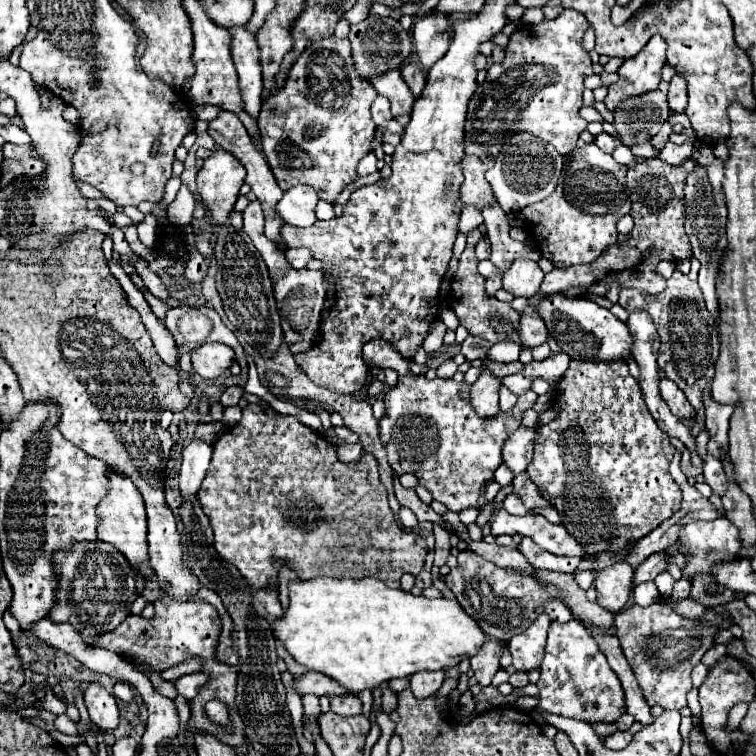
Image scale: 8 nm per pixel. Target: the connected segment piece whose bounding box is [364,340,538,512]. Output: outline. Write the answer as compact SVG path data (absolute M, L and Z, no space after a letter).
M374 340L374 342L366 344L364 346L364 360L370 366L394 368L398 372L398 384L394 388L390 388L384 396L386 414L380 420L380 440L386 448L388 464L394 470L394 474L396 476L402 476L406 472L414 474L418 478L418 484L424 486L432 494L434 500L446 504L452 512L460 512L470 506L478 508L480 486L486 480L490 480L494 476L494 470L502 464L502 444L506 442L506 436L510 436L510 432L520 428L524 412L530 410L538 398L536 392L522 394L510 412L500 412L498 416L494 416L490 420L482 420L474 412L472 404L466 400L460 400L460 396L458 396L460 390L470 390L470 386L466 386L464 382L454 382L452 378L426 380L424 376L414 376L408 370L408 366L412 362L410 360L406 362L402 356L398 356L398 352L394 352L394 348L390 348L390 344L386 344L384 340Z

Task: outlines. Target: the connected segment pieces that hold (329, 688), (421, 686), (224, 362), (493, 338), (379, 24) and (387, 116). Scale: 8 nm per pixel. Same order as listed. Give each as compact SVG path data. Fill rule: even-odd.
M308 672L304 678L294 680L294 688L300 696L316 694L316 696L344 696L348 694L346 688L342 688L334 678L322 674L322 672Z
M438 670L438 672L418 672L414 676L410 676L410 690L416 698L428 698L434 696L438 692L438 688L444 682L446 672Z
M206 342L206 344L198 346L196 350L192 350L190 358L192 358L194 372L198 376L202 376L206 380L214 380L232 366L234 352L232 352L232 348L228 348L224 344Z
M478 230L470 232L468 236L468 244L466 244L466 250L462 252L460 256L460 262L458 262L458 272L452 280L452 290L450 290L450 296L452 296L452 304L450 308L456 312L460 324L472 334L472 336L480 336L492 344L498 344L498 342L516 342L520 344L522 350L526 350L526 346L520 342L518 338L518 322L520 322L520 312L516 312L510 304L504 304L500 300L496 300L494 296L490 298L486 294L486 288L484 288L484 276L478 272L478 258L474 254L474 246L476 242L482 238L482 234Z
M370 14L362 24L350 26L348 40L352 42L352 60L354 60L356 74L362 80L372 80L374 76L382 76L390 70L396 70L408 58L412 48L410 34L400 26L398 20L376 16L376 14Z
M378 96L372 104L372 120L380 126L380 124L386 124L388 120L392 120L392 114L390 114L390 102L382 96Z

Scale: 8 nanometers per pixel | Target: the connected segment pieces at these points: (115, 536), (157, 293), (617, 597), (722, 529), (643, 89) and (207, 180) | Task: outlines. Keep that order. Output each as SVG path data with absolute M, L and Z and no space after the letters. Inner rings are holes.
M112 468L106 472L110 486L108 486L108 494L100 500L100 504L96 506L96 514L98 514L98 540L100 542L108 542L112 546L116 546L132 564L132 568L136 572L142 572L144 576L154 576L150 564L148 564L148 542L146 542L146 512L144 512L144 504L142 504L142 496L136 490L136 486L122 474L114 472Z
M130 260L130 264L134 264L136 272L142 276L144 286L146 286L146 290L148 290L150 294L154 294L154 296L156 298L160 298L160 300L168 300L168 298L170 298L170 296L168 296L166 286L162 284L162 280L160 280L154 272L150 272L150 270L148 270L146 262L142 262L142 260Z
M618 560L614 566L596 574L596 600L610 614L618 614L630 602L630 594L634 588L634 570L624 560Z
M716 518L712 522L690 522L682 526L680 544L690 550L690 554L686 554L688 564L682 570L684 578L692 578L696 572L710 574L710 566L714 562L732 560L740 550L738 528L724 518ZM706 548L712 548L714 552L704 552Z
M654 34L640 54L636 54L630 60L624 60L624 64L620 66L618 70L620 78L610 86L610 92L604 100L606 108L614 112L618 104L622 104L624 100L656 90L662 80L660 72L664 62L666 62L666 40L660 34Z
M222 148L204 160L196 180L198 194L216 224L224 224L234 210L234 202L240 194L240 186L244 184L244 176L246 170L242 164Z

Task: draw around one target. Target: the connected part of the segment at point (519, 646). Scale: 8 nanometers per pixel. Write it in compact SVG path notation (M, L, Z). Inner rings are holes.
M542 614L528 630L524 630L522 634L514 636L508 642L508 648L512 652L512 666L516 670L528 672L532 668L540 668L548 626L550 626L550 618L548 618L548 614Z

